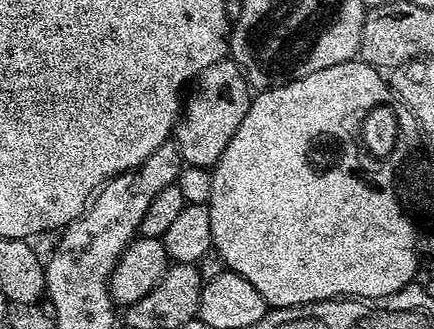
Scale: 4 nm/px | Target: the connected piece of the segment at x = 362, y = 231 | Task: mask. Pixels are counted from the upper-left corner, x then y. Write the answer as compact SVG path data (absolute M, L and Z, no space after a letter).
M360 59L335 63L335 67L315 71L315 75L303 75L303 79L288 81L286 85L277 85L274 89L262 89L250 100L243 123L239 123L235 135L229 137L221 158L212 166L211 199L207 208L211 215L213 249L223 255L226 266L232 272L247 279L247 283L251 283L251 287L263 295L266 306L282 309L330 301L336 297L386 297L405 288L416 278L413 277L417 273L418 230L415 225L405 225L405 221L401 221L403 211L397 215L385 213L385 197L369 197L369 189L361 189L361 181L353 181L353 173L345 173L345 165L337 165L337 161L345 161L345 153L353 153L353 145L357 145L357 121L361 121L361 113L365 113L373 101L381 101L388 89L382 70Z

